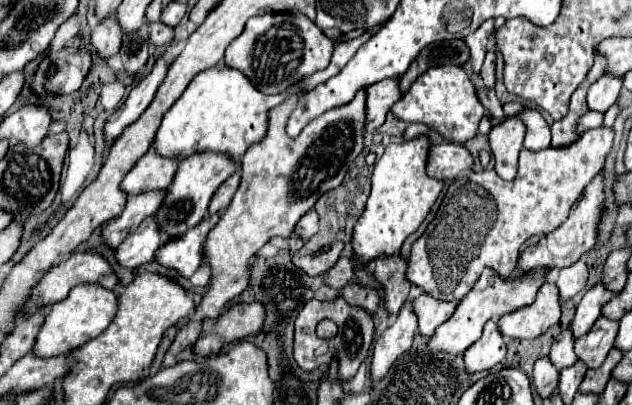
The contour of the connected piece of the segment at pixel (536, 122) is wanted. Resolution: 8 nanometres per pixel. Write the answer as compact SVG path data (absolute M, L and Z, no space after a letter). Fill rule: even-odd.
M526 108L520 114L520 118L522 118L522 122L528 128L526 140L524 140L524 148L528 148L528 150L548 148L550 146L550 126L544 122L544 118L540 116L540 112Z

